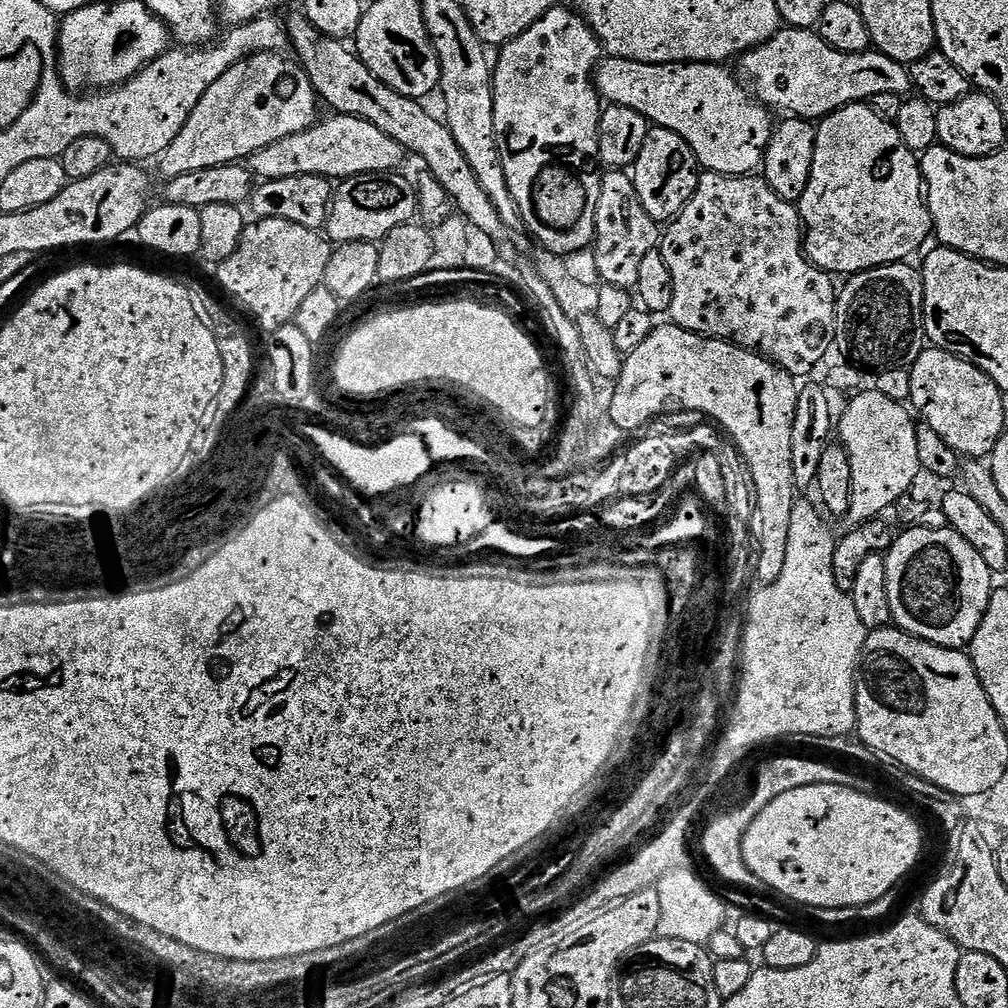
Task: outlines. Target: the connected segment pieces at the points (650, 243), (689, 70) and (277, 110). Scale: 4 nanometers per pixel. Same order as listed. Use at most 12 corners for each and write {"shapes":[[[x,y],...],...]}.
{"shapes":[[[631,175],[600,177],[594,259],[601,281],[635,289],[661,225]],[[608,56],[594,83],[686,138],[701,169],[761,167],[773,113],[723,63]],[[260,52],[202,94],[161,181],[317,123],[295,59]]]}

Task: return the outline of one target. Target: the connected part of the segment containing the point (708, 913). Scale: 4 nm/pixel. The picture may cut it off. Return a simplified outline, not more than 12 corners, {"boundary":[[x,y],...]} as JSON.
{"boundary":[[686,868],[656,887],[656,936],[707,945],[726,906]]}

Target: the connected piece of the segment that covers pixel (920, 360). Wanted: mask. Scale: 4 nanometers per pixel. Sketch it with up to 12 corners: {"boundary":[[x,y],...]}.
{"boundary":[[935,346],[910,366],[910,404],[961,457],[991,457],[1006,396]]}

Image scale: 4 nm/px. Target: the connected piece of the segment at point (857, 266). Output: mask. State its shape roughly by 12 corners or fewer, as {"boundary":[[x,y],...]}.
{"boundary":[[864,102],[819,121],[798,207],[829,274],[934,232],[917,153]]}

